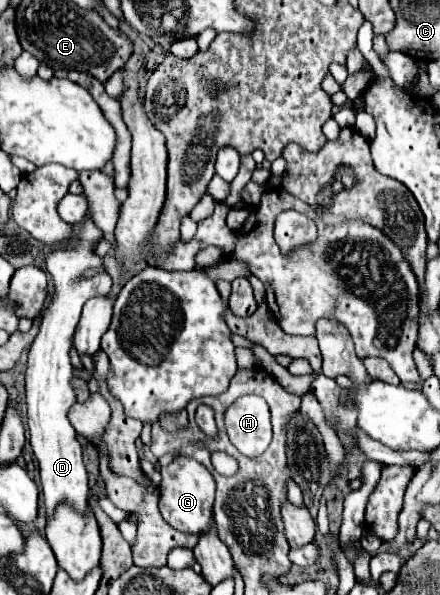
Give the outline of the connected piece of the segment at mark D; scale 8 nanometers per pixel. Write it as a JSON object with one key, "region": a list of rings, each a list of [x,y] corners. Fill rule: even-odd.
{"region":[[[87,216],[87,222],[79,234],[79,240],[69,248],[59,248],[51,252],[45,260],[47,270],[55,280],[55,296],[51,304],[45,308],[41,330],[29,348],[29,362],[27,362],[27,374],[25,374],[25,402],[27,402],[29,442],[39,462],[47,516],[51,516],[55,506],[63,500],[71,502],[79,512],[85,512],[87,508],[87,496],[89,496],[87,470],[83,464],[81,444],[77,442],[77,434],[67,418],[69,408],[77,402],[75,392],[71,388],[73,364],[69,360],[69,350],[71,350],[73,332],[79,322],[83,304],[93,296],[105,296],[111,292],[113,282],[107,270],[99,272],[93,278],[85,278],[85,270],[105,268],[103,258],[93,252],[95,242],[101,238],[103,238],[103,232]]]}

